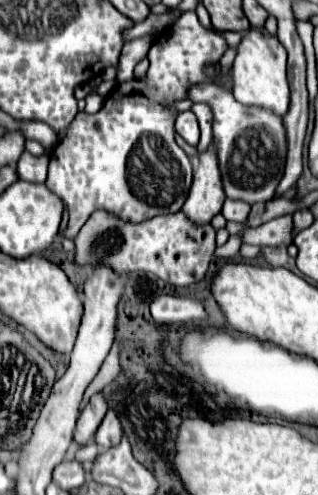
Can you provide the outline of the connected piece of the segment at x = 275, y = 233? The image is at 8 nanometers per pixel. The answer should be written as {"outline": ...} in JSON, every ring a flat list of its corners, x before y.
{"outline":[[282,215,260,227,248,228,242,223,227,221,226,228,230,235,240,234,242,242,257,246,288,247,292,243,292,217]]}

